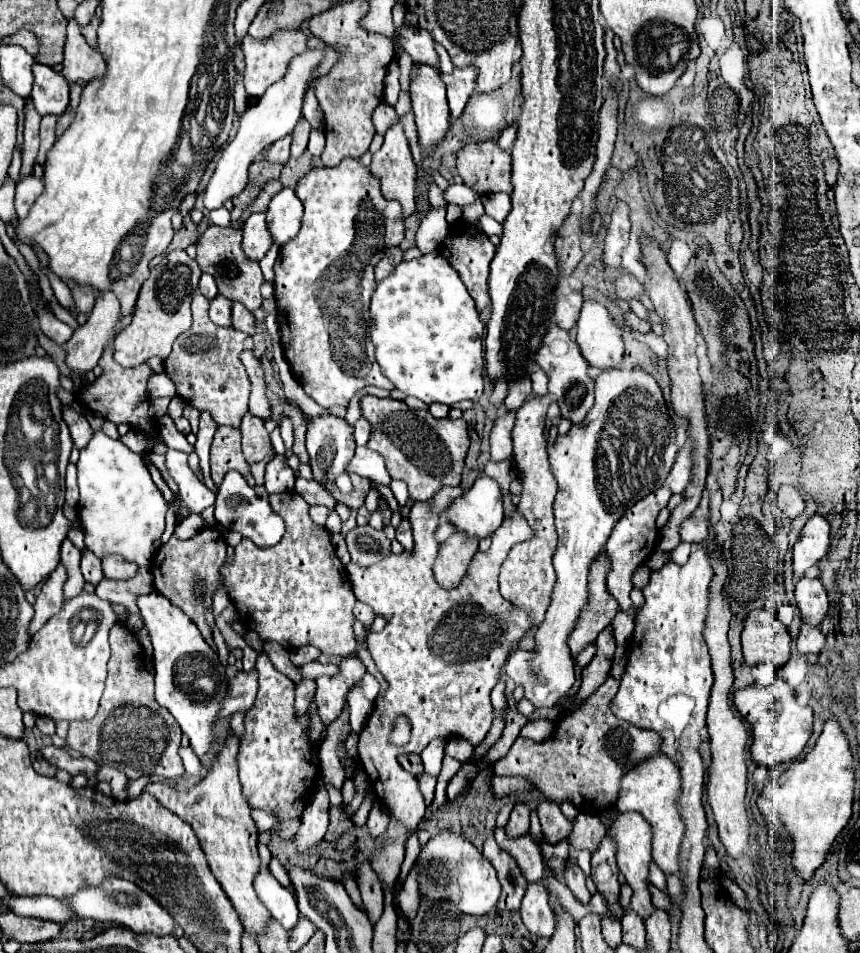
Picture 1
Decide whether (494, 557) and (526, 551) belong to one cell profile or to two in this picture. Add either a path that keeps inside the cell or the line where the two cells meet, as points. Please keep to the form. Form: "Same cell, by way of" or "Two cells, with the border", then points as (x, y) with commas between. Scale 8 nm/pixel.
Two cells, with the border (533, 533), (526, 542), (515, 543), (510, 548), (510, 552), (508, 552), (508, 556), (506, 556), (506, 560), (502, 564), (499, 577)

